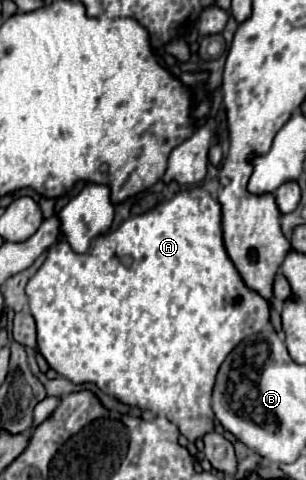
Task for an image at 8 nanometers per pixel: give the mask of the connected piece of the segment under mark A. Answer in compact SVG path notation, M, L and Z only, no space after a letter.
M200 187L184 189L178 195L174 195L170 201L164 201L158 207L154 207L152 211L126 219L116 231L100 235L92 243L92 247L86 253L82 253L82 255L74 253L66 241L60 241L60 243L52 245L50 251L48 251L46 261L42 263L42 267L36 271L36 275L26 285L30 313L36 319L38 349L40 349L42 357L48 361L48 365L56 373L60 373L62 377L70 379L76 385L94 383L106 395L110 395L110 397L114 397L114 399L118 399L118 401L122 401L126 405L148 409L148 411L154 411L156 415L168 417L190 443L194 443L194 439L202 439L206 433L216 429L216 419L214 419L214 411L212 411L210 399L212 399L214 379L216 379L216 373L218 373L220 365L224 363L228 353L246 335L258 333L270 321L270 303L262 295L258 295L256 291L250 291L250 287L246 287L246 283L242 281L240 273L236 271L234 263L230 261L230 257L228 257L228 253L224 249L220 215L222 215L220 203L214 201L208 191L204 191Z

